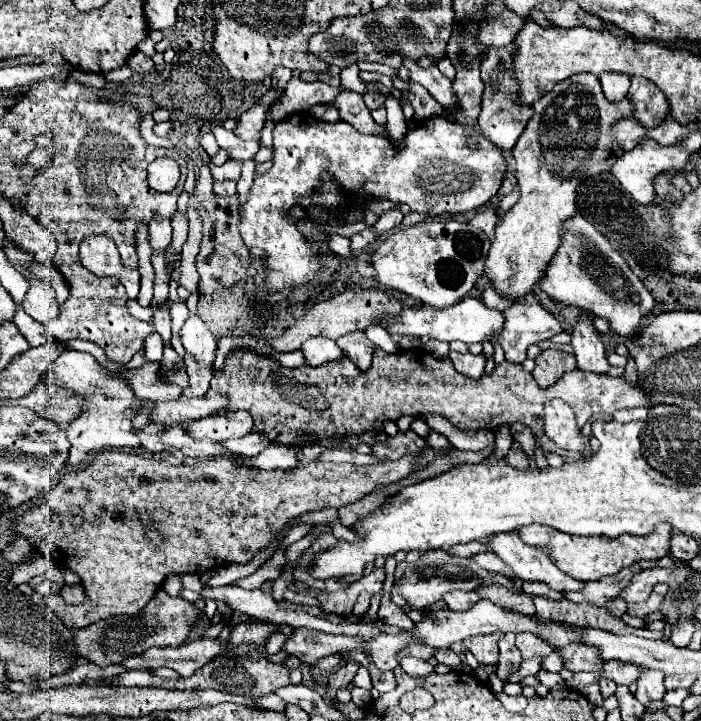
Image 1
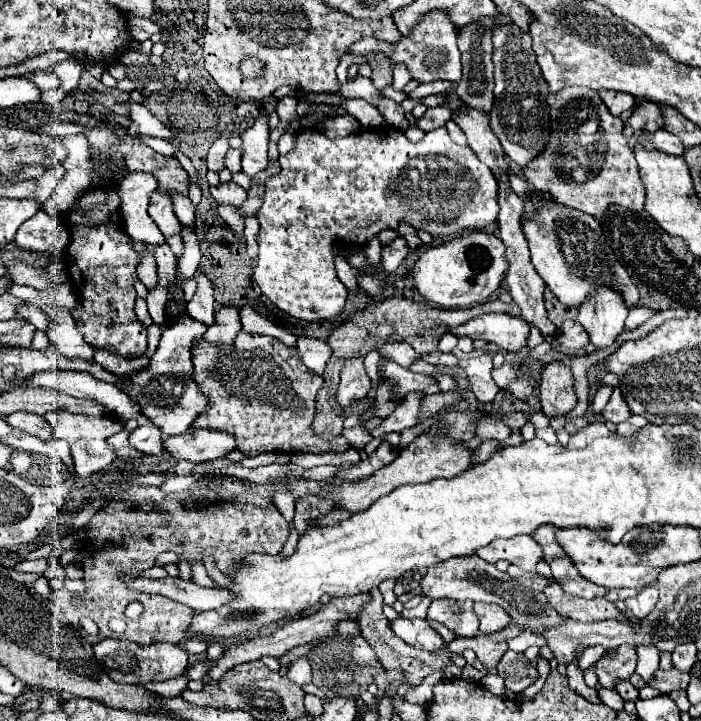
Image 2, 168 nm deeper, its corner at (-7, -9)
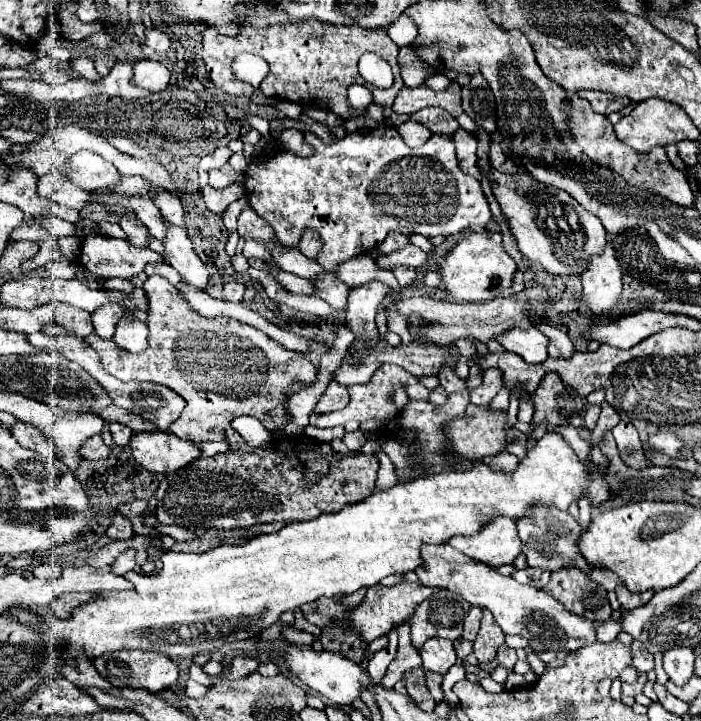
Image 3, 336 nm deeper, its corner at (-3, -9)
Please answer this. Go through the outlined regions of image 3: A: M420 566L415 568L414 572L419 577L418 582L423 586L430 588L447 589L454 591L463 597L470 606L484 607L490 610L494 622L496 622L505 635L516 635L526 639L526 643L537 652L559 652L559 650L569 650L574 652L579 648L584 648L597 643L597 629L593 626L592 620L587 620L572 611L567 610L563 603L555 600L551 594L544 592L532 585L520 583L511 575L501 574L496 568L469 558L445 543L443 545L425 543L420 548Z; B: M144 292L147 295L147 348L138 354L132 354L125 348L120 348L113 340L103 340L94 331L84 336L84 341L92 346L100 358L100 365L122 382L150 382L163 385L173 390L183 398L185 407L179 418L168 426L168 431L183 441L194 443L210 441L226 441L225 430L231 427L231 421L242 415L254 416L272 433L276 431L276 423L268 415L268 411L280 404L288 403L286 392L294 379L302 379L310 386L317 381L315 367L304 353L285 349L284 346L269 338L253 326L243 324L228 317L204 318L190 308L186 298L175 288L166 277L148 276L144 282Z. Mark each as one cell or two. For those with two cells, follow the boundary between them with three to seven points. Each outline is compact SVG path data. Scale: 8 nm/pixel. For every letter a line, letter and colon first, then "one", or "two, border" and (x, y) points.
A: one
B: one

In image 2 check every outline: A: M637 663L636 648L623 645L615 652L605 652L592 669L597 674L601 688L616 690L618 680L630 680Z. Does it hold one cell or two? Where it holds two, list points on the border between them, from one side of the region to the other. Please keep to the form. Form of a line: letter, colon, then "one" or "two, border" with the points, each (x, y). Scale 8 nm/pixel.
A: one

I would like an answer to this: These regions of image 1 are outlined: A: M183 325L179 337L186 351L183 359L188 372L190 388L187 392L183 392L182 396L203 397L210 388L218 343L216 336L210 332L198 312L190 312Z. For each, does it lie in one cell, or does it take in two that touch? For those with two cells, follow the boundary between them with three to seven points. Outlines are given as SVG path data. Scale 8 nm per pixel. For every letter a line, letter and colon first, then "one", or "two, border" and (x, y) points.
A: two, border (186, 352), (188, 351), (200, 363), (212, 364)

